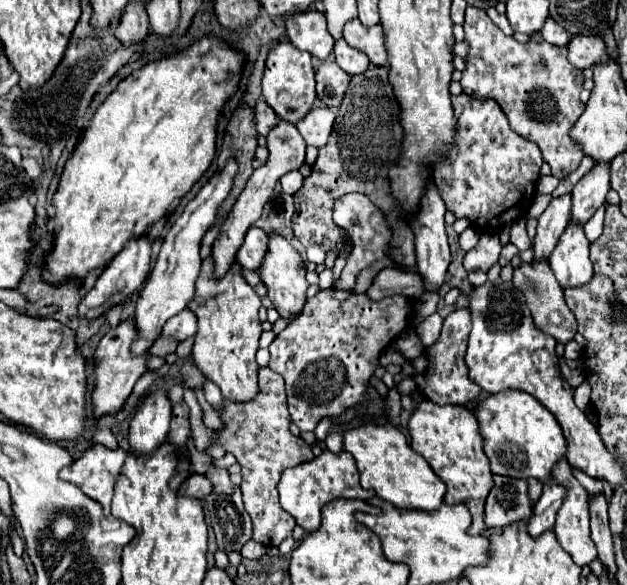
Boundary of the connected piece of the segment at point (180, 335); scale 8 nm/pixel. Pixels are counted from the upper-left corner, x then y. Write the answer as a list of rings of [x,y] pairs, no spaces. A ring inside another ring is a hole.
[[[188,308],[182,310],[182,314],[170,318],[170,322],[166,322],[166,326],[162,328],[162,336],[174,338],[178,342],[184,342],[194,334],[196,334],[196,316]]]

